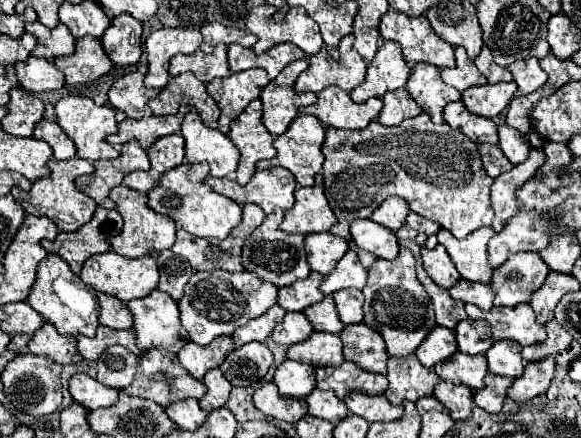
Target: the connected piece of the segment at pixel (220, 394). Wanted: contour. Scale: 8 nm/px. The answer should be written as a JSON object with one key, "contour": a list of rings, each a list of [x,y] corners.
{"contour":[[[212,369],[204,375],[202,383],[208,387],[208,393],[200,399],[200,407],[206,409],[208,413],[214,409],[220,409],[226,405],[226,401],[230,399],[230,391],[232,385],[226,381],[226,377],[222,375],[220,369]]]}

